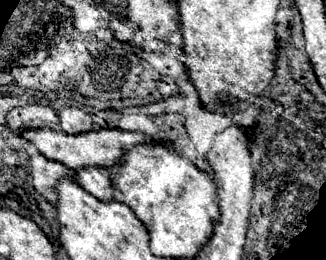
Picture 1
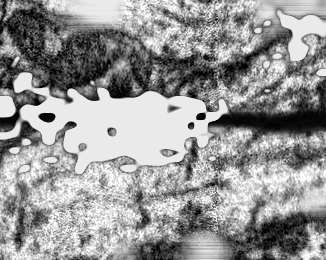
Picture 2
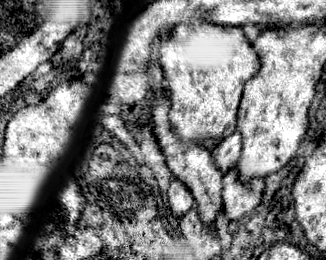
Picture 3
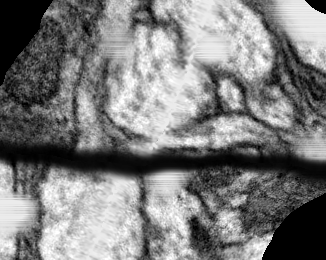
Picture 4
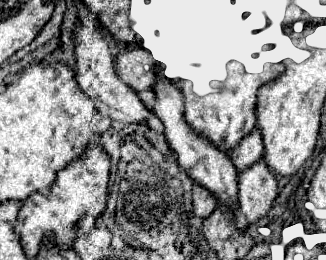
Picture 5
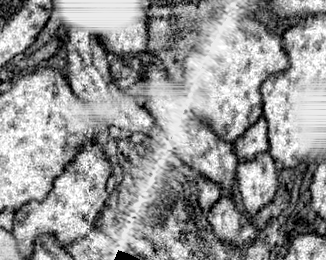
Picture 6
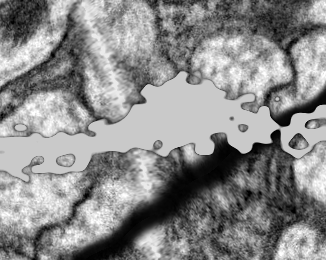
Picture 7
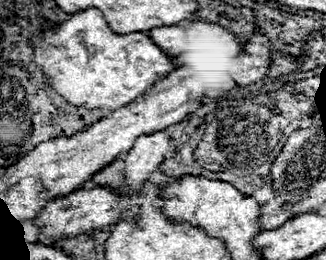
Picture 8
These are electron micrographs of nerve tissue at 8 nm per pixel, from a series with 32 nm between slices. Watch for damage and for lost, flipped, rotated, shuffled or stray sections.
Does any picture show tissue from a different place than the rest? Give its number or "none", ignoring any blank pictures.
2

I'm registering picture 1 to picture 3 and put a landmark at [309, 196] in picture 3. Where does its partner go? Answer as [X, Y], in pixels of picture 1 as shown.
[22, 233]

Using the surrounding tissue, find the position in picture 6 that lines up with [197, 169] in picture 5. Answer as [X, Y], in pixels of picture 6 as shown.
[200, 163]

